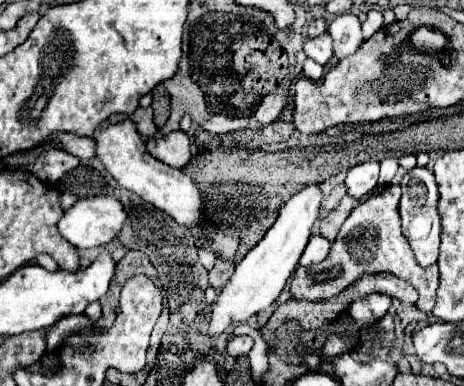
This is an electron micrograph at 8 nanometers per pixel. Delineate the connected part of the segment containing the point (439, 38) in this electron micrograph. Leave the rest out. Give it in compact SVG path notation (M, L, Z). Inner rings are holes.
M419 28L411 36L411 44L425 52L441 52L445 48L445 42L447 38L441 32L429 30L429 28Z

